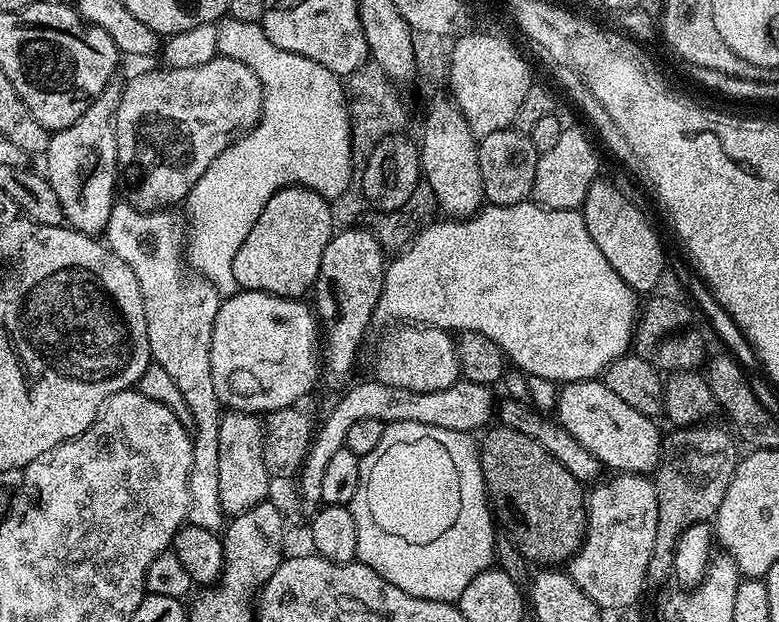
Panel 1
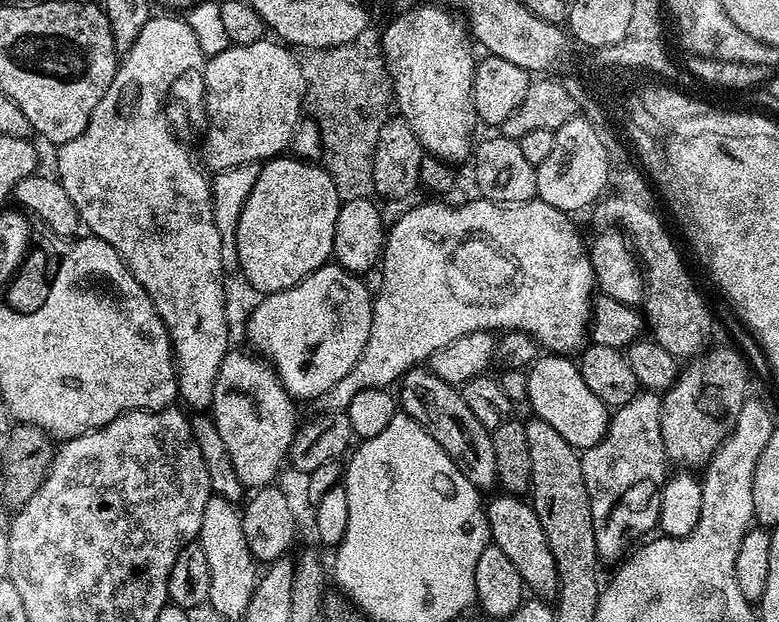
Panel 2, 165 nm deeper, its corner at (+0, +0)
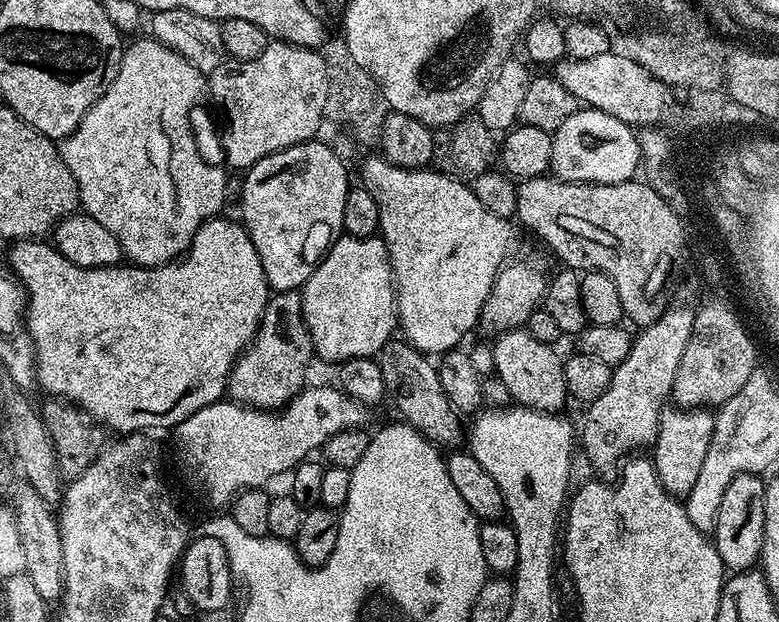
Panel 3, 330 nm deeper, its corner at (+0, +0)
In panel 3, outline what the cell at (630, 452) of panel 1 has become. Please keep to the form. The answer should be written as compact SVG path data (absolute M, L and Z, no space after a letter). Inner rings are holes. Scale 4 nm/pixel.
M524 328L501 332L491 345L494 354L495 375L506 382L517 405L534 408L539 412L559 413L564 403L569 403L568 387L564 377L564 360L551 344L538 342Z

